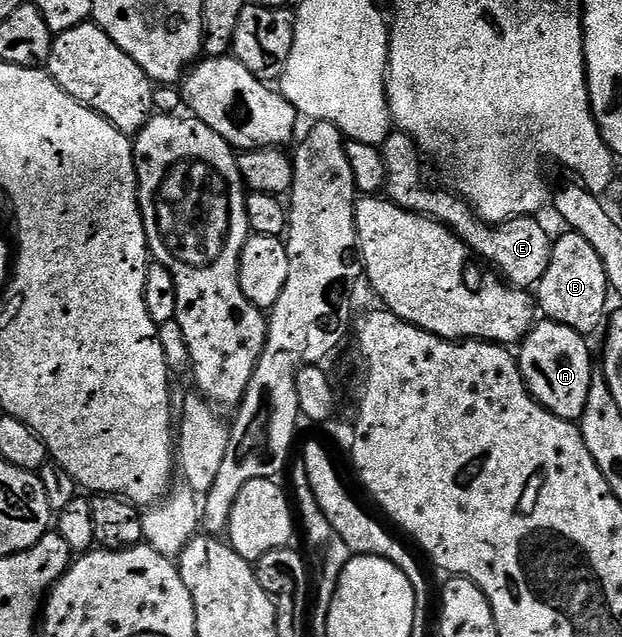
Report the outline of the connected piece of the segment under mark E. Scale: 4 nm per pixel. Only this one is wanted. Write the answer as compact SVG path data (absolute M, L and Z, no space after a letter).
M392 131L390 138L381 146L381 151L387 166L385 192L399 207L430 216L456 232L459 239L471 247L472 253L480 261L498 269L508 284L524 290L534 289L538 285L551 261L553 236L538 224L535 216L519 216L516 220L492 226L481 220L475 208L454 191L434 192L431 188L419 188L419 175L423 172L419 165L421 152L415 140L406 132Z

